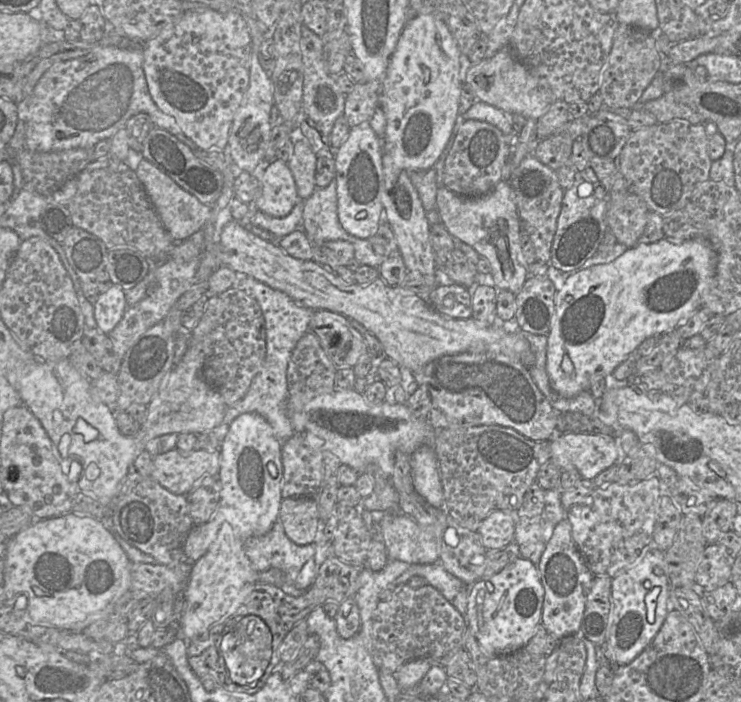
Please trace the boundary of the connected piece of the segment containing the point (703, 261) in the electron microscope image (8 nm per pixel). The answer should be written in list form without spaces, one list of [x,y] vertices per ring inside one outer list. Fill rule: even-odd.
[[[663,238],[654,243],[637,243],[628,248],[615,260],[593,265],[585,269],[577,269],[566,280],[562,288],[555,293],[555,312],[552,326],[547,335],[546,371],[551,388],[565,398],[574,397],[582,391],[589,390],[594,384],[595,376],[611,377],[614,370],[630,355],[635,354],[637,347],[648,337],[665,334],[676,329],[685,319],[689,318],[701,307],[701,299],[706,294],[716,270],[717,252],[712,244],[703,238],[693,238],[682,242],[669,241]]]

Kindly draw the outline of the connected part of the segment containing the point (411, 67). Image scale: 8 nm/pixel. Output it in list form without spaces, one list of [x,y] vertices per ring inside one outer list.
[[[421,14],[406,22],[380,86],[380,107],[385,115],[384,150],[407,172],[434,167],[445,149],[458,116],[460,68],[461,52],[442,20],[431,14]]]

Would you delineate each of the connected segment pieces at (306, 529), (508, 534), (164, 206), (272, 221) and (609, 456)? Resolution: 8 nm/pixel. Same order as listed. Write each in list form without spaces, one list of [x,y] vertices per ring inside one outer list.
[[[310,497],[283,498],[279,508],[287,537],[298,545],[315,542],[320,519],[318,502]]]
[[[494,510],[482,521],[478,533],[487,550],[499,550],[515,539],[516,512]]]
[[[145,158],[139,160],[135,172],[163,226],[175,242],[181,242],[197,231],[202,230],[210,218],[212,205],[201,203],[196,197],[180,187],[171,177]]]
[[[303,200],[296,203],[292,211],[285,217],[273,217],[257,209],[252,209],[248,215],[248,222],[252,226],[268,231],[273,238],[280,239],[299,229],[302,222]]]
[[[557,426],[550,447],[550,460],[561,470],[575,468],[588,480],[593,480],[620,459],[615,437],[591,433],[559,433]]]

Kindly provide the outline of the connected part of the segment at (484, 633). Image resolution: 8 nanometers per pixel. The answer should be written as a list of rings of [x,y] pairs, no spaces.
[[[518,557],[512,563],[510,563],[506,568],[501,570],[499,573],[494,574],[493,576],[487,578],[487,580],[481,578],[477,580],[475,583],[473,583],[470,586],[469,597],[468,597],[468,606],[467,606],[468,626],[472,630],[474,636],[478,640],[482,649],[488,655],[499,656],[499,655],[512,653],[527,645],[534,636],[537,626],[541,624],[544,595],[545,595],[545,589],[540,580],[537,567],[529,559],[525,559],[522,557]]]

